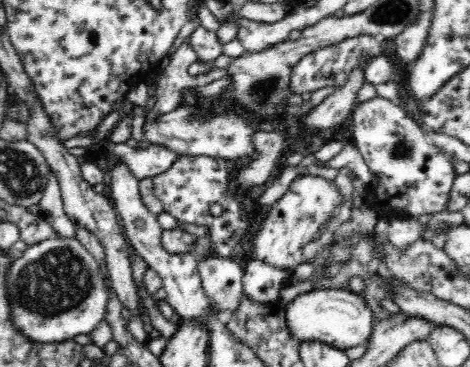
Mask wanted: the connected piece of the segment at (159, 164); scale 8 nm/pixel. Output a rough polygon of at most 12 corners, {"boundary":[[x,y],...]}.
{"boundary":[[110,143],[103,156],[122,160],[140,180],[168,171],[180,154],[156,144]]}

